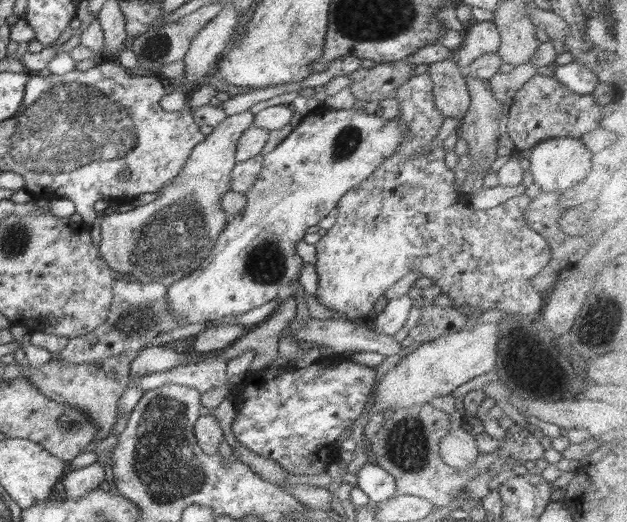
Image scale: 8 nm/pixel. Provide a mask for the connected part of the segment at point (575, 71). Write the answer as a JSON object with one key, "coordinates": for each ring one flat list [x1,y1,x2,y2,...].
{"coordinates":[[574,61,566,65,555,66,554,78,579,95,593,95,599,83,598,75,594,71]]}

